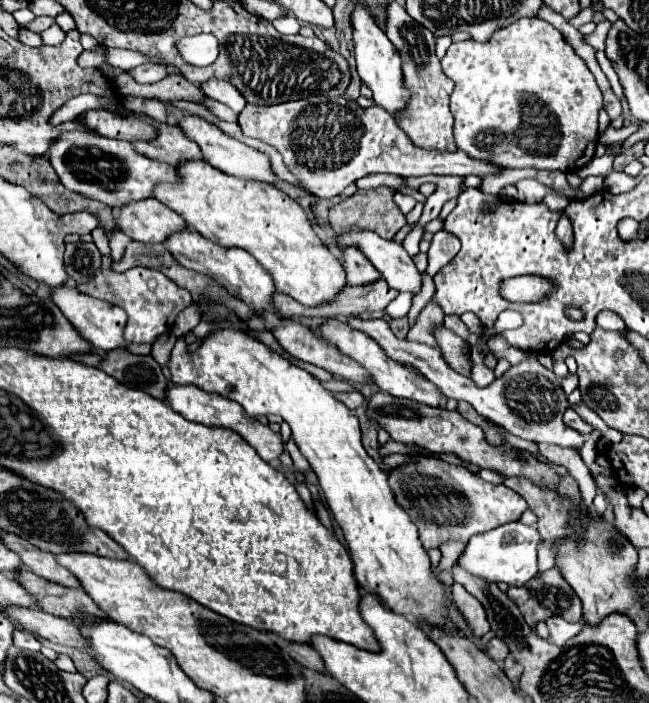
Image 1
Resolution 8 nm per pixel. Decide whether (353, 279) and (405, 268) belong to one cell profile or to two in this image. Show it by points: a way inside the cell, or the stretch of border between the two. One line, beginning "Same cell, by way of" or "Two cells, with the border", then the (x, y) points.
Two cells, with the border (343, 251), (347, 250), (350, 246), (355, 246), (378, 269), (381, 277)

